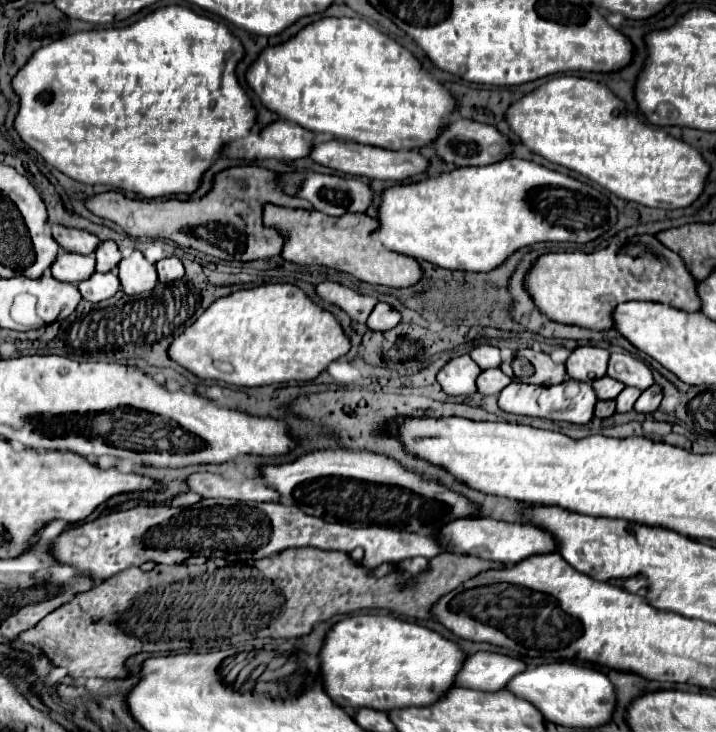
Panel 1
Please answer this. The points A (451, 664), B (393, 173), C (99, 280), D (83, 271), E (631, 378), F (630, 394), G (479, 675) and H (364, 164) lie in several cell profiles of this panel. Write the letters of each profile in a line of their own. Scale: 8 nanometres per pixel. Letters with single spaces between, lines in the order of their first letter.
A
B H
C
D
E
F
G

